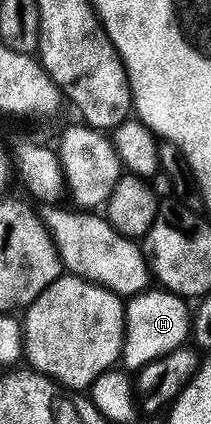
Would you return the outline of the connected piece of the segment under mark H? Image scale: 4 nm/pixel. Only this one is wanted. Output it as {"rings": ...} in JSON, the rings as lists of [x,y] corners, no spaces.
{"rings":[[[149,290],[131,297],[126,304],[124,354],[122,364],[129,373],[139,373],[148,364],[163,361],[173,352],[181,351],[194,332],[194,316],[188,312],[189,301],[167,290]]]}

